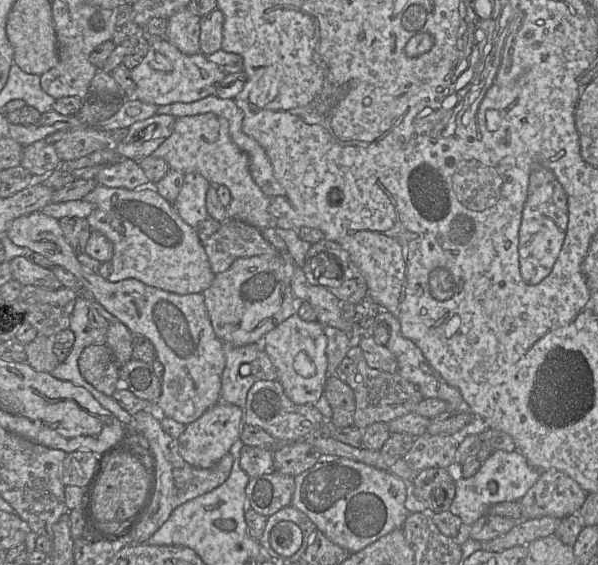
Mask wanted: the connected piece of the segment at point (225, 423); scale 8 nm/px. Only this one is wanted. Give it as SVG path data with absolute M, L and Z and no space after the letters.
M220 401L196 421L186 425L178 438L180 455L197 469L214 466L230 453L233 445L239 441L243 429L243 416L244 411L240 407Z

